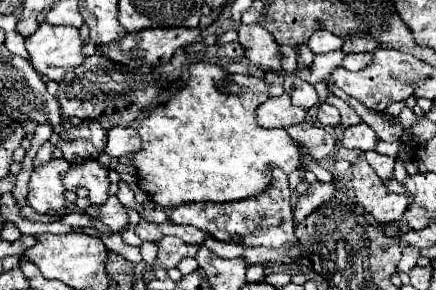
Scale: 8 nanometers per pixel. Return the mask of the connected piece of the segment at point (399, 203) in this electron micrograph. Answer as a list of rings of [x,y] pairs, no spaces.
[[[359,160],[353,164],[351,170],[351,186],[357,194],[357,202],[373,214],[379,224],[391,224],[403,218],[409,198],[403,194],[391,194],[369,166],[367,160]]]

